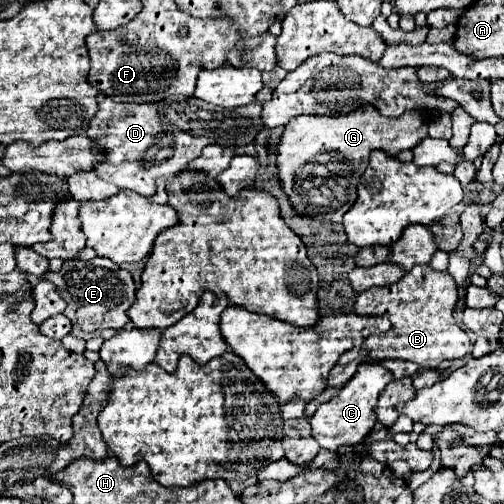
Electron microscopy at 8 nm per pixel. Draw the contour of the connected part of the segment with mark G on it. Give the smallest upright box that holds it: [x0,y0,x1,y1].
[277,105,429,223]

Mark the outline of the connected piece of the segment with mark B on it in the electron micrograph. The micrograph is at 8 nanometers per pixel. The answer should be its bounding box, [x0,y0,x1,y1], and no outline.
[339,265,469,369]

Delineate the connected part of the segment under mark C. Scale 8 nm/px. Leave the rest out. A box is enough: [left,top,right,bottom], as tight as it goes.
[309,363,393,451]

